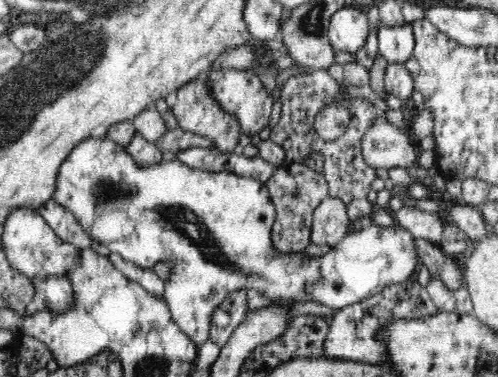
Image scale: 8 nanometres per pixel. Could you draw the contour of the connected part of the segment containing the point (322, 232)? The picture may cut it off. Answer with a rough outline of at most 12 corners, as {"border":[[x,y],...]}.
{"border":[[324,198],[312,244],[334,247],[349,233],[347,204]]}

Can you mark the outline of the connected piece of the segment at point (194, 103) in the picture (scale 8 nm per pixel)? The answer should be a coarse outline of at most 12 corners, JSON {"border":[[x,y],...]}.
{"border":[[206,74],[174,92],[178,127],[239,150],[239,119],[220,106]]}

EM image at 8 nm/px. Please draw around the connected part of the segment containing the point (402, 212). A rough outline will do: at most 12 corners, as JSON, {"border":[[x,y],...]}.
{"border":[[402,206],[393,213],[414,238],[439,245],[444,220],[436,212]]}

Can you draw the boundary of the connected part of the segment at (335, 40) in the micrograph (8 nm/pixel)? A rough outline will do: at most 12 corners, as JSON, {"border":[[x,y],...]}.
{"border":[[341,9],[331,19],[331,45],[355,55],[366,44],[366,10]]}

